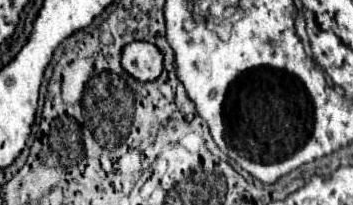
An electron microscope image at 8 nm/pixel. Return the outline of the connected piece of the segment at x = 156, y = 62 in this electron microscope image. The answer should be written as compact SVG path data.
M131 42L123 48L123 68L137 80L157 80L163 72L163 54L151 42Z

